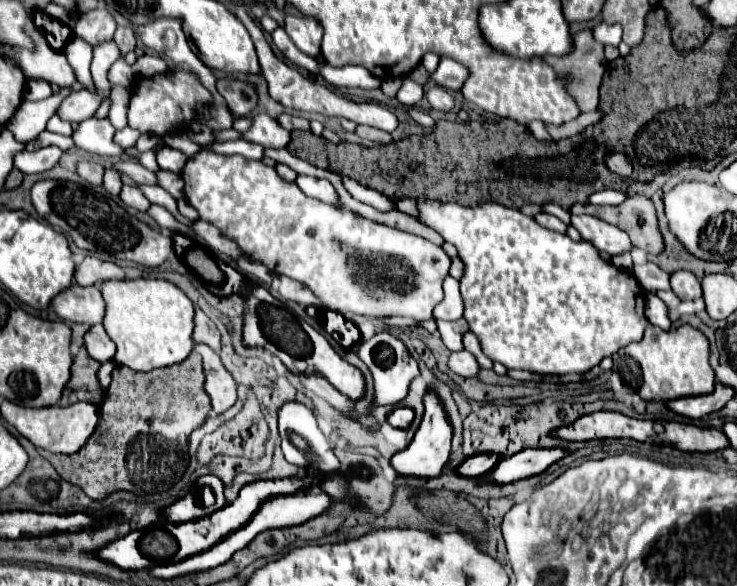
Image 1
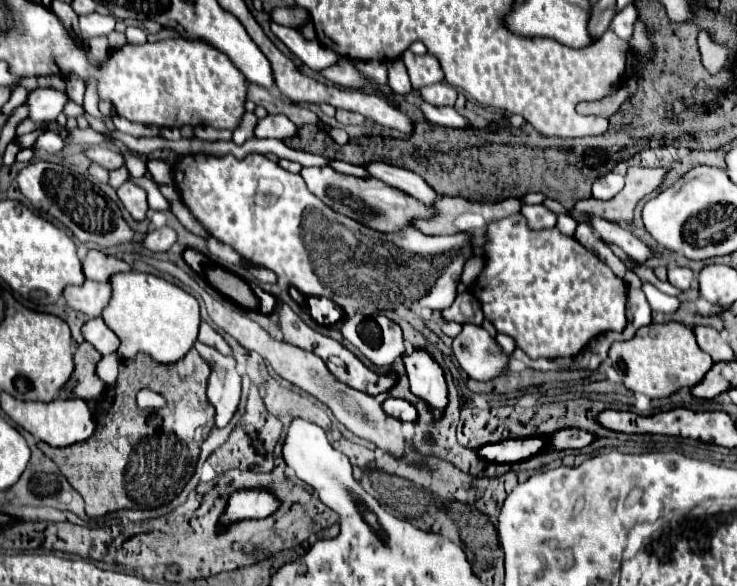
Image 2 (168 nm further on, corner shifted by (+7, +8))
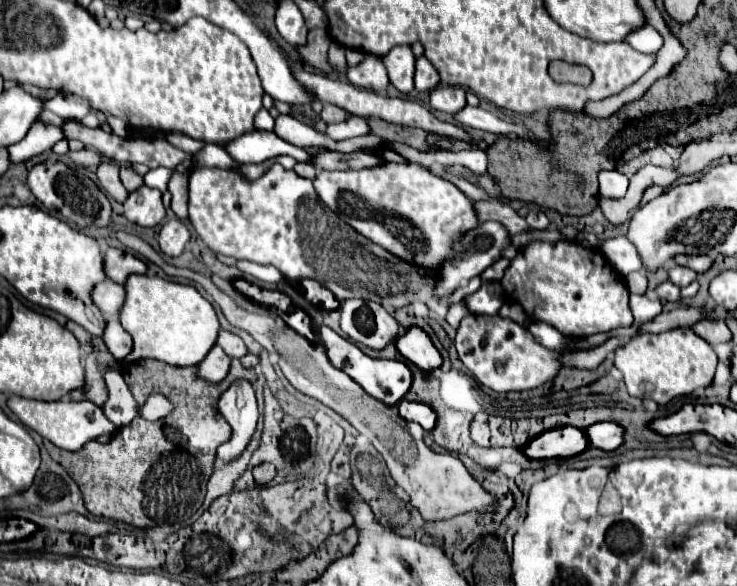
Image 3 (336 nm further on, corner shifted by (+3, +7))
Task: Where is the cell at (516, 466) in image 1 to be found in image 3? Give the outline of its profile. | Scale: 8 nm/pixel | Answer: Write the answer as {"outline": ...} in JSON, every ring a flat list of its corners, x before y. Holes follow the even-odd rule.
{"outline":[[615,422,593,424,585,430,585,434,587,434,587,440,589,440,591,446,607,450,607,452,619,448,621,442,623,442,623,428]]}

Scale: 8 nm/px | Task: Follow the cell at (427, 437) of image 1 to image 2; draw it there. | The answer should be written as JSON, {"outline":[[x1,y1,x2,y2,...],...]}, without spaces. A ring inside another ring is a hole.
{"outline":[[423,349,403,355,403,363,411,381,411,393,425,399,435,413,447,407,447,385,439,363]]}

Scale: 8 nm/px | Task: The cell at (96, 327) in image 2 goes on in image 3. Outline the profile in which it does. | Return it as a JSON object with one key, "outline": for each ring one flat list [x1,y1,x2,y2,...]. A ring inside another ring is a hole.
{"outline":[[119,316,113,320,105,318,105,332,103,332,103,342,107,348,117,348,117,350,109,350,119,362,131,352,131,336,121,328,119,324]]}

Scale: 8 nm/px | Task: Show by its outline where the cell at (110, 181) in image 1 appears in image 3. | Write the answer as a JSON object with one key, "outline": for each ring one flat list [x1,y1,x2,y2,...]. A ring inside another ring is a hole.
{"outline":[[121,164,121,172,119,172,119,176,121,176,121,184,127,188,127,192,137,190,139,186,143,186,143,176,139,176,131,166]]}

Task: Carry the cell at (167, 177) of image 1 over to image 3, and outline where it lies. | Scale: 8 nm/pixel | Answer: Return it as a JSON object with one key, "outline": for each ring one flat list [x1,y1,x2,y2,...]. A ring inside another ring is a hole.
{"outline":[[177,170,173,172,167,190,171,192,171,210,181,218,187,220,188,214,188,175]]}

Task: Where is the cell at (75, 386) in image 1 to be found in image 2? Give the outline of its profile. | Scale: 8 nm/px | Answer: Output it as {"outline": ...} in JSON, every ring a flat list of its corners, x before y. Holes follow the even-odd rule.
{"outline":[[81,343,75,351,75,371,71,375,71,389,75,397,85,401,99,399,105,391,105,383,97,377,95,365,103,355,89,343]]}

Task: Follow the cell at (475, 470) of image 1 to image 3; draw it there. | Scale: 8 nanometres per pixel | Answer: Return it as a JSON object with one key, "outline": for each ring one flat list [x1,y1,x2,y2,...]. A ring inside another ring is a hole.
{"outline":[[563,426,555,430,547,430,533,438,527,446,523,446,523,454,533,460,541,458,567,458,583,452,587,448,587,438,583,430,573,426]]}

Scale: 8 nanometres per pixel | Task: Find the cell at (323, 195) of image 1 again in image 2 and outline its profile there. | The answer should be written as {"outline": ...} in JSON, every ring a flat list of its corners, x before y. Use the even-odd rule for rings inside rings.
{"outline":[[305,167,301,171,301,177,305,179,307,189,327,207,379,233,399,233,401,229,411,227,413,219,433,215,433,205,423,205,421,201,415,201,415,197,407,197,407,193,401,189,391,189,391,185,379,181,377,177,351,177,337,173,331,167]]}

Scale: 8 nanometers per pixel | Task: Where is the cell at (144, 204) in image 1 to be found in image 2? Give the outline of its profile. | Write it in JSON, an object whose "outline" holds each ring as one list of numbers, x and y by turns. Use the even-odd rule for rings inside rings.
{"outline":[[127,181,117,189,117,197,121,199,123,207,131,213,135,221,145,219,145,213,149,207,147,207,147,193,141,187,137,187,133,181]]}

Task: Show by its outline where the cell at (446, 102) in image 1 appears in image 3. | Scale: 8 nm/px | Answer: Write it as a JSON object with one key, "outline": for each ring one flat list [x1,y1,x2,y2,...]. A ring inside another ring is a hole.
{"outline":[[437,86,429,96,431,108,455,114,465,106,465,90,459,86]]}

